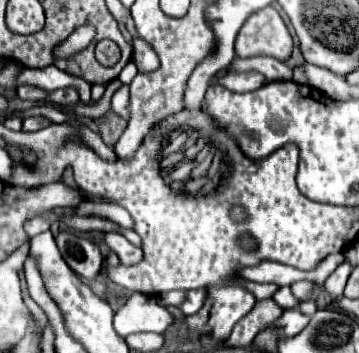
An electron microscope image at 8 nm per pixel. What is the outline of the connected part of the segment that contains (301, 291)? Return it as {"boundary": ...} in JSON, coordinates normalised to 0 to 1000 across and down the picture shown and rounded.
{"boundary":[[[830,796],[830,802],[813,807],[813,830],[819,830],[836,853],[852,847],[852,841],[864,841],[869,824],[875,824],[875,802],[864,802],[864,796]]]}

